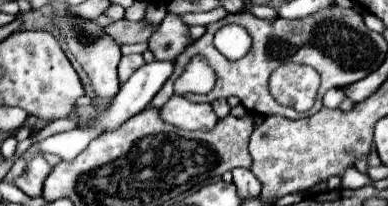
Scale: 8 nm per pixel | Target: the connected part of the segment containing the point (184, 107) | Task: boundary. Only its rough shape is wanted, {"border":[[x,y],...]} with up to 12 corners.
{"border":[[173,95],[159,115],[187,131],[213,129],[209,103]]}

